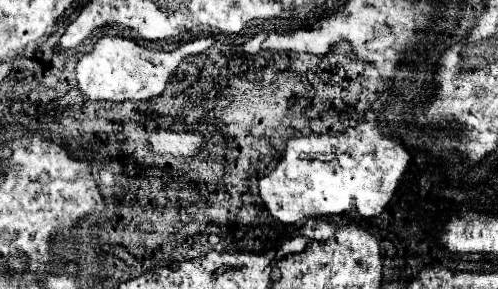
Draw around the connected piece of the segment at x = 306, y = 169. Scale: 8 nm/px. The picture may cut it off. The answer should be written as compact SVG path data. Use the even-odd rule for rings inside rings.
M364 121L338 137L312 135L292 137L276 169L258 183L258 193L272 217L290 225L304 217L322 217L336 213L356 213L376 217L390 203L396 185L410 163L410 151L380 131L380 123Z

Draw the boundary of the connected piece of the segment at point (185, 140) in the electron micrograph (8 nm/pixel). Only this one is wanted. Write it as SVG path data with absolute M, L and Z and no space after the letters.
M154 131L150 135L152 151L158 155L170 153L176 157L192 157L202 145L202 137L198 133L172 133L172 131Z

